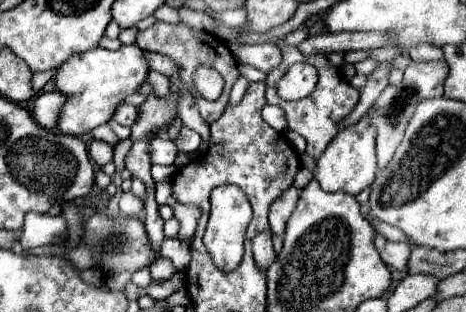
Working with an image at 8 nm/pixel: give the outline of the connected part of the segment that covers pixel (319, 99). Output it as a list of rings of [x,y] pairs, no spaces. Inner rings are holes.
[[[283,47],[281,53],[283,53],[281,65],[275,71],[271,71],[267,75],[267,81],[265,81],[267,83],[267,103],[269,105],[277,105],[277,107],[281,107],[285,111],[289,129],[297,131],[299,135],[305,137],[305,141],[307,141],[307,151],[305,153],[309,153],[311,157],[317,159],[325,151],[325,147],[329,145],[329,141],[339,133],[339,125],[337,123],[343,121],[353,111],[353,107],[357,105],[357,101],[359,101],[359,89],[355,89],[351,83],[347,83],[339,75],[339,69],[335,69],[335,67],[329,65],[329,61],[327,61],[325,55],[309,55],[309,57],[305,57],[305,55],[301,55],[297,51],[297,47]],[[295,63],[311,63],[311,65],[315,65],[319,81],[317,81],[317,87],[315,87],[315,91],[311,95],[307,95],[305,99],[293,103],[293,101],[283,101],[277,95],[277,87],[275,85],[281,79],[281,71],[287,71]]]

